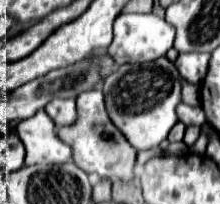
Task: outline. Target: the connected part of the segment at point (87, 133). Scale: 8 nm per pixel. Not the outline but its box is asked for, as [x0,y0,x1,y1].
[57,89,137,179]

